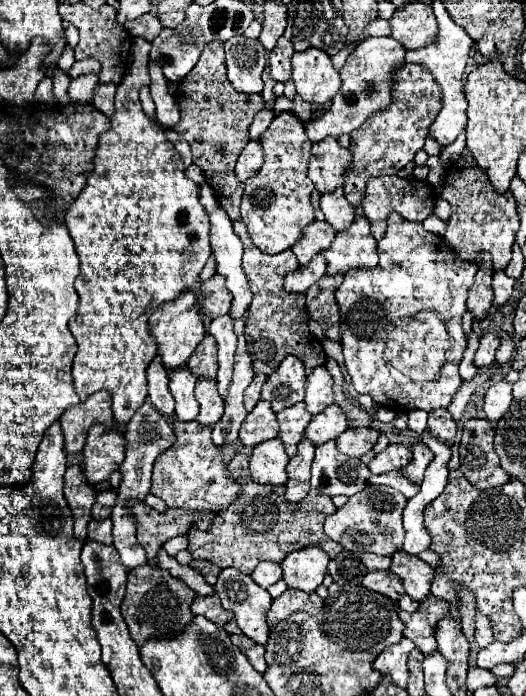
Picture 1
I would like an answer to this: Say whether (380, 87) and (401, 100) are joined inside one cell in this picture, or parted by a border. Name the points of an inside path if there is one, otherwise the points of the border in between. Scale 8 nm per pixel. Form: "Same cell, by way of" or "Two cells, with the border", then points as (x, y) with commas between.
Two cells, with the border (350, 135), (354, 130), (360, 128), (373, 113), (386, 109), (391, 104), (395, 73), (405, 62)

